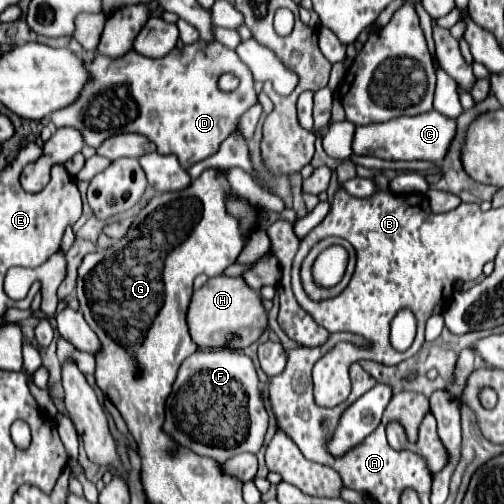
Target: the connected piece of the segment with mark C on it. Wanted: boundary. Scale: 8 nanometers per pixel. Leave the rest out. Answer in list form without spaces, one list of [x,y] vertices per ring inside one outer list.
[[[430,110],[418,116],[392,118],[390,122],[380,122],[374,126],[358,126],[352,150],[354,154],[368,154],[382,160],[428,160],[438,164],[446,158],[454,138],[456,138],[456,120],[442,116],[436,110]]]

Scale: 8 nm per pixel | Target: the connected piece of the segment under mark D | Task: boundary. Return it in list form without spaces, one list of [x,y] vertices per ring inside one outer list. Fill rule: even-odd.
[[[196,42],[192,46],[184,46],[184,50],[172,50],[170,54],[162,58],[148,58],[138,54],[136,50],[130,50],[122,58],[106,58],[96,56],[94,62],[88,66],[94,82],[86,86],[82,98],[74,102],[74,106],[66,106],[66,110],[58,110],[52,114],[52,124],[62,126],[74,126],[82,132],[84,142],[92,148],[98,148],[106,138],[122,132],[138,132],[148,136],[156,144],[158,154],[176,154],[182,168],[190,168],[192,164],[206,160],[208,156],[216,154],[220,144],[236,130],[240,116],[254,106],[256,92],[254,92],[254,80],[250,70],[244,66],[244,62],[238,58],[234,50],[226,50],[220,42]],[[232,72],[240,78],[240,86],[234,92],[222,92],[218,88],[218,74]]]

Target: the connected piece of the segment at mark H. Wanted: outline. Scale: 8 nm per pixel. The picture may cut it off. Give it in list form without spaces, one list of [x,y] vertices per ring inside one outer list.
[[[214,276],[194,292],[188,310],[190,336],[198,348],[236,348],[242,350],[254,344],[268,328],[268,310],[262,304],[260,292],[250,288],[242,276]]]

